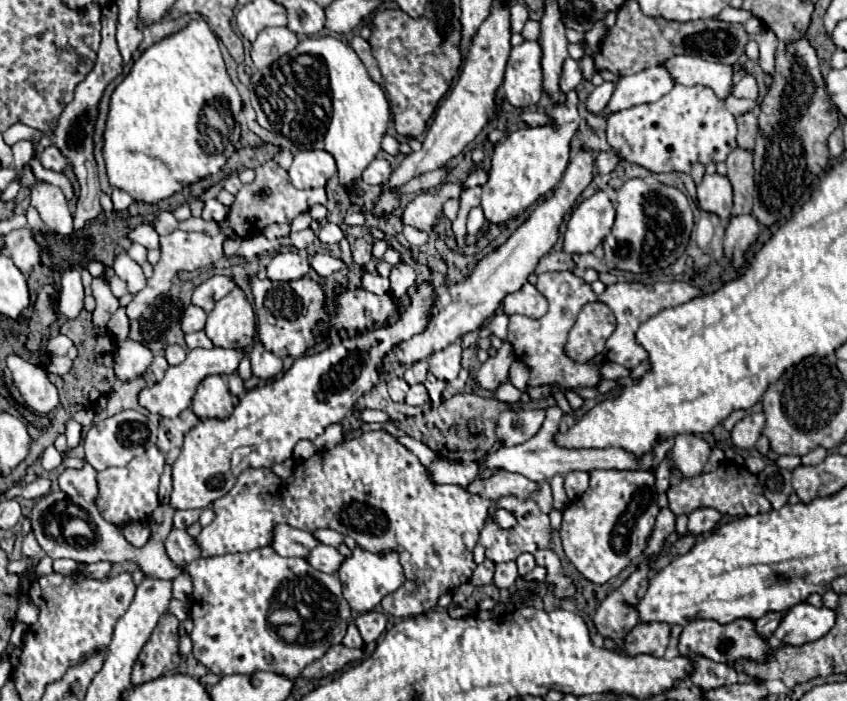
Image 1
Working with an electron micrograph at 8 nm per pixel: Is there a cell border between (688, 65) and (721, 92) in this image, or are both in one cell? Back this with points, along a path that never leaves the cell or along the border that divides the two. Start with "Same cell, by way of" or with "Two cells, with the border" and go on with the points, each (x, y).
Same cell, by way of (721, 91)

